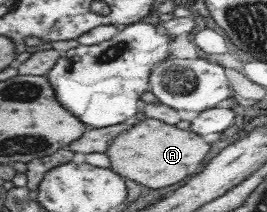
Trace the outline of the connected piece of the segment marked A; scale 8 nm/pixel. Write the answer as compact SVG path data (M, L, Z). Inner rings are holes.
M145 119L132 130L116 136L104 153L110 158L109 166L116 174L148 188L164 188L194 173L208 150L210 146L194 132L178 130L176 126L164 124L160 120Z

